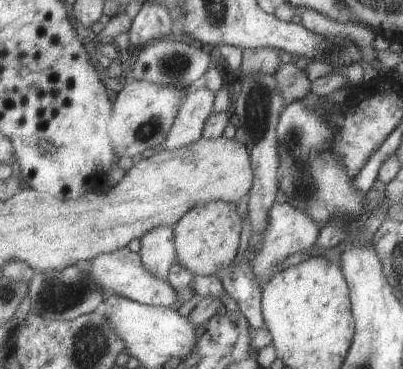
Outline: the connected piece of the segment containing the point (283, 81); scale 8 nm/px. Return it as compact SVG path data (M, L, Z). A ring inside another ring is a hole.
M294 61L288 64L278 65L275 73L276 83L278 83L278 93L286 104L290 101L308 98L310 92L310 81L308 81L304 71L297 69Z

